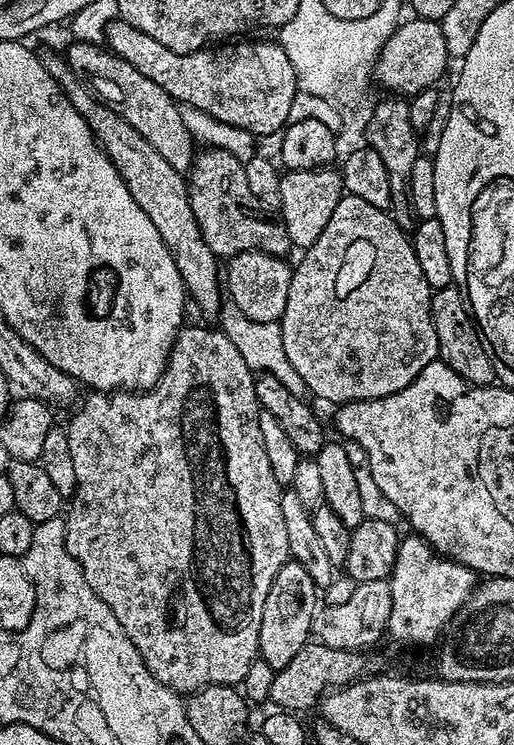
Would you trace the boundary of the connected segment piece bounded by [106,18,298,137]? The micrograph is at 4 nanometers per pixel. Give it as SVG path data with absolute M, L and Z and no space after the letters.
M119 18L108 23L106 33L108 51L130 62L150 82L158 82L181 105L202 110L218 118L218 122L242 126L242 130L255 137L279 132L289 123L291 103L298 91L294 66L290 66L290 58L286 58L286 50L278 42L240 43L244 42L199 48L196 52L175 52Z

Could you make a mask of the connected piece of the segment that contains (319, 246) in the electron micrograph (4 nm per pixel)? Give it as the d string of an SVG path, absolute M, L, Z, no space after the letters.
M345 194L338 202L338 206L334 206L334 214L330 222L326 222L326 230L322 230L318 242L303 249L301 256L304 257L301 258L300 265L297 263L293 267L286 310L280 316L278 323L282 330L282 346L286 346L286 358L290 358L294 370L298 370L298 375L301 376L309 393L313 392L320 400L329 400L332 406L350 404L353 400L381 400L384 396L400 392L406 386L410 386L410 382L414 382L418 374L422 374L422 370L439 357L438 334L434 330L432 321L434 290L422 275L422 266L418 266L418 254L414 254L409 233L401 228L385 209L370 206L370 202L365 202L363 198Z

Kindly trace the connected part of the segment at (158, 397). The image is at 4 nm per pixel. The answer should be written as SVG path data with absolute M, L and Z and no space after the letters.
M185 326L177 334L176 340L172 344L172 350L168 353L168 365L164 367L164 375L160 377L160 381L153 388L147 390L117 390L111 394L92 390L87 394L89 396L85 398L84 405L73 414L72 421L66 424L68 441L70 442L70 458L74 462L74 478L76 479L76 491L70 497L72 509L69 510L68 516L66 512L66 519L64 520L64 525L66 526L66 550L78 562L78 566L90 586L90 590L94 590L94 594L98 594L98 598L102 598L102 602L106 602L106 606L110 606L110 610L114 614L114 618L118 618L126 638L130 638L130 642L134 642L142 662L146 662L150 674L154 678L158 678L158 682L162 682L177 694L191 694L197 690L207 688L209 684L243 685L246 678L246 670L250 670L250 666L258 658L260 650L258 634L262 626L262 606L266 606L266 594L270 594L270 586L274 582L278 570L284 565L284 561L289 559L288 543L286 542L286 522L282 522L282 506L280 505L282 485L274 478L274 470L270 470L270 458L266 458L266 446L262 446L262 434L258 430L258 418L262 409L260 407L260 399L256 396L256 376L252 368L246 366L246 358L242 358L242 354L238 354L238 346L234 346L234 342L230 342L228 335L219 327L191 328L191 326Z

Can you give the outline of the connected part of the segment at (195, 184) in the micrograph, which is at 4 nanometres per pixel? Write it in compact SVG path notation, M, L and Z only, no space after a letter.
M205 147L197 151L190 169L190 206L206 238L206 244L218 258L231 258L245 250L265 252L271 256L289 255L294 245L284 221L272 216L269 209L250 192L244 161L226 154L226 150Z

